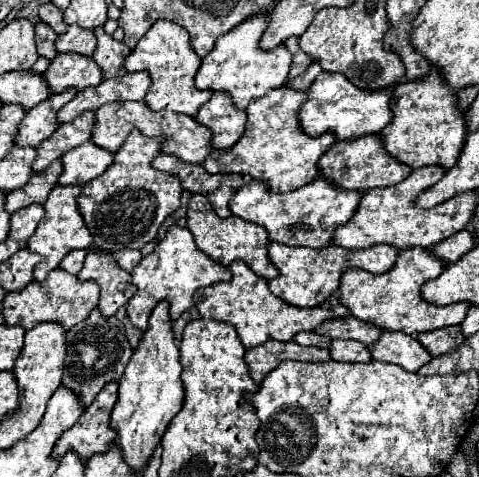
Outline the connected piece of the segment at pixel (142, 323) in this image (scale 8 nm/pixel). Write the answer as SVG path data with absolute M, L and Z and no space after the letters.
M171 225L163 241L159 241L159 245L155 247L155 251L145 255L139 261L139 265L135 265L135 269L131 271L131 277L133 277L131 283L137 285L137 293L127 303L127 315L135 327L145 331L153 307L161 299L167 299L171 303L171 319L177 319L183 311L193 307L193 293L197 289L203 289L203 287L209 287L221 281L229 281L231 271L229 267L215 263L203 251L199 251L187 227Z

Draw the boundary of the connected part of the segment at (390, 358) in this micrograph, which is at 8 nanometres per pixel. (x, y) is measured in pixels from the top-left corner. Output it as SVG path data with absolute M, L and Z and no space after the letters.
M385 331L377 343L369 345L369 351L373 359L399 365L405 371L417 371L431 361L431 353L427 353L425 347L407 333Z

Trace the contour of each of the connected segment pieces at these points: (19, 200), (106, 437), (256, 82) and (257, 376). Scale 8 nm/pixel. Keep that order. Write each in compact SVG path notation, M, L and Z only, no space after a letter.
M57 159L45 171L35 173L27 185L23 185L15 191L9 191L7 201L5 201L5 209L9 213L15 213L31 203L45 203L49 193L57 185L61 173L63 173L63 163L61 163L61 159Z
M107 383L95 401L83 411L79 421L69 427L55 443L55 457L63 457L67 451L77 451L81 459L89 459L95 453L105 453L109 443L117 439L117 431L111 429L111 411L117 401L117 383Z
M255 13L247 21L235 25L231 31L221 35L211 53L201 61L201 67L195 77L195 87L227 91L233 97L237 109L245 109L251 99L259 99L269 91L281 87L289 75L291 53L287 51L285 43L279 43L275 51L263 51L259 47L259 39L267 29L267 19L269 13Z
M265 341L253 349L247 349L245 363L249 365L251 377L261 383L269 371L273 371L281 361L295 359L295 361L327 361L329 349L321 347L303 347L295 341Z

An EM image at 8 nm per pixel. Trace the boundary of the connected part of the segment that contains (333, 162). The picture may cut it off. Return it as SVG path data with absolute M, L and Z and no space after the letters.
M361 135L359 139L349 139L349 141L337 141L329 147L329 151L319 159L319 169L321 173L335 181L343 189L353 189L353 191L369 191L375 187L387 187L387 185L397 185L403 181L409 173L409 165L401 165L395 157L391 157L383 145L381 135Z

